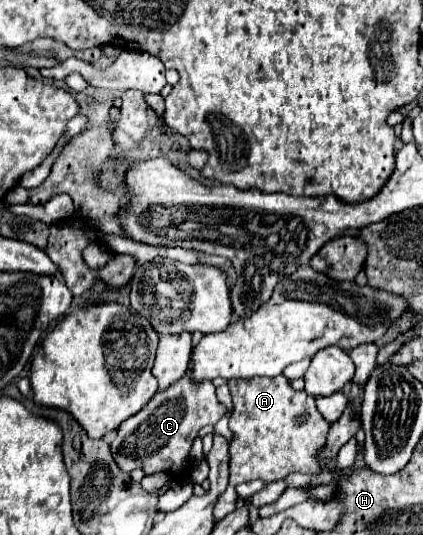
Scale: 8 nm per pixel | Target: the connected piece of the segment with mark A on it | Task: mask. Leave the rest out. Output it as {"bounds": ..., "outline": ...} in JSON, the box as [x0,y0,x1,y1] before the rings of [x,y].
{"bounds":[228,375,330,485],"outline":[[[284,375],[278,377],[253,377],[252,379],[232,379],[228,381],[232,395],[232,415],[230,415],[230,431],[234,435],[230,443],[230,481],[236,485],[242,481],[254,479],[272,479],[272,473],[320,473],[324,467],[318,465],[316,451],[324,447],[326,433],[330,423],[318,413],[314,397],[306,391],[294,391],[290,381]]]}

